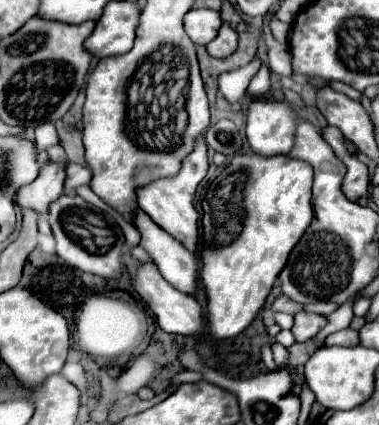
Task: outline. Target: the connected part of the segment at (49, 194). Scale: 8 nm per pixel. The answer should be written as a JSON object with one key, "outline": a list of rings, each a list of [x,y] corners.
{"outline":[[[48,160],[40,166],[40,174],[34,182],[18,190],[16,202],[18,206],[26,206],[36,210],[38,214],[46,214],[50,202],[54,202],[64,192],[66,170],[62,164]]]}

